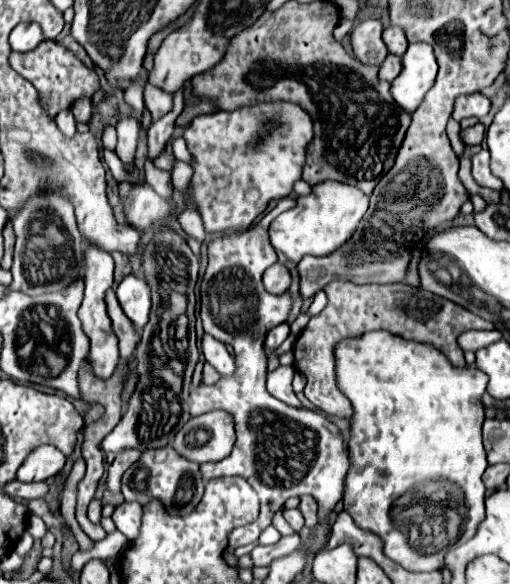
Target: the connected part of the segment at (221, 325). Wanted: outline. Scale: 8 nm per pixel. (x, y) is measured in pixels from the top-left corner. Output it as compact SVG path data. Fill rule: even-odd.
M282 198L258 224L254 224L248 230L236 232L236 234L224 234L220 238L214 238L208 244L208 266L206 266L206 274L202 278L200 284L200 318L204 324L204 332L212 334L218 340L226 340L228 344L232 344L234 348L234 360L236 360L236 372L232 376L222 376L216 384L212 386L198 386L190 390L190 414L192 416L200 416L202 412L210 412L210 410L226 410L234 416L234 426L236 426L236 448L222 458L220 462L204 462L200 466L202 470L202 478L208 482L212 478L218 476L242 476L248 480L248 484L256 490L256 494L260 496L260 516L256 522L236 528L230 534L230 542L228 548L238 548L250 542L256 542L260 532L272 524L272 516L278 510L278 506L282 506L290 496L302 496L302 494L310 494L318 500L320 504L320 524L316 528L316 532L312 534L314 540L314 552L324 548L326 542L326 534L328 528L324 526L326 514L330 510L334 510L334 506L342 500L344 494L344 476L348 472L348 452L344 448L342 436L340 432L330 434L328 432L328 420L322 416L316 416L314 410L308 408L290 408L284 402L276 400L274 396L268 394L266 390L266 352L264 352L264 338L268 334L268 330L272 330L274 326L282 324L288 320L288 314L292 310L292 298L288 292L280 294L280 296L272 296L270 292L266 292L264 284L262 284L262 276L264 271L278 260L276 250L272 248L270 240L268 240L268 226L270 222L284 210L294 206L294 198Z

